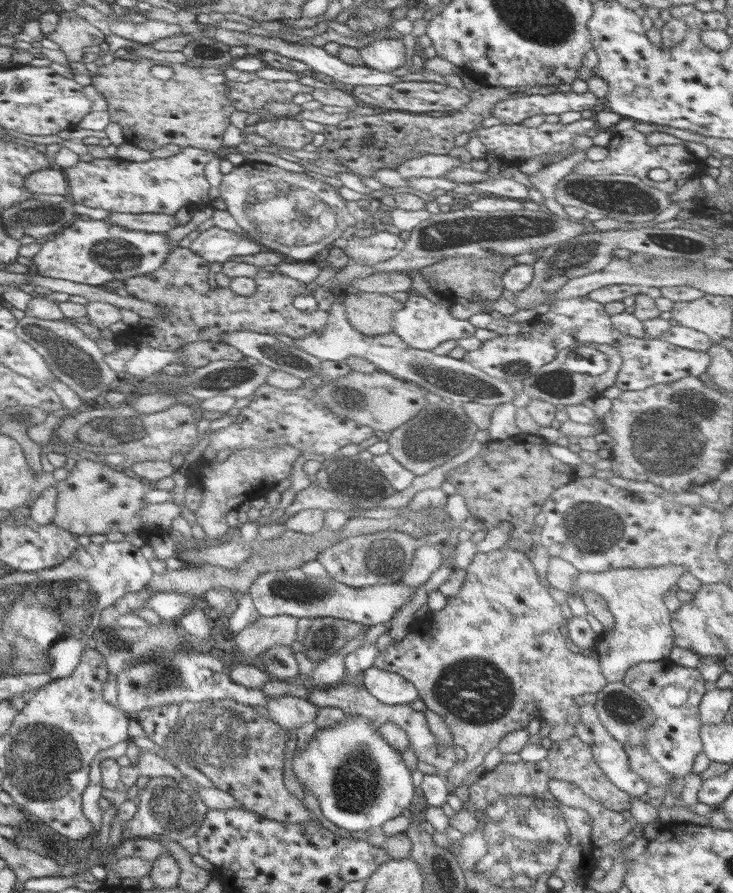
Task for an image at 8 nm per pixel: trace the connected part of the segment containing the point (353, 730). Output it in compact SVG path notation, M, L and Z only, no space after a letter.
M345 715L344 722L336 726L317 730L303 751L295 749L291 766L297 781L317 799L321 814L337 828L343 828L348 832L379 829L387 820L407 813L409 802L415 792L411 773L400 754L393 751L393 748L379 737L377 729L373 729L369 722L354 715Z

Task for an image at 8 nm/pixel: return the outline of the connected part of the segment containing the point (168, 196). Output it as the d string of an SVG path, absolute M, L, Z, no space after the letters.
M182 147L175 156L129 162L116 157L94 156L89 162L77 161L71 168L62 169L67 181L67 199L89 208L127 214L173 215L187 204L207 202L209 183L203 176L203 167L215 155L193 147Z

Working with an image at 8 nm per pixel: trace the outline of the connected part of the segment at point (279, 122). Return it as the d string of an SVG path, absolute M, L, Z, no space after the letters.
M293 117L262 118L253 124L253 133L291 151L302 149L313 137L313 133L303 128Z

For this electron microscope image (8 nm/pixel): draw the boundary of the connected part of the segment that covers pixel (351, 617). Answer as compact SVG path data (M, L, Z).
M287 568L281 571L267 571L259 575L247 588L246 593L249 594L256 611L261 617L287 615L296 619L320 619L327 616L369 627L391 620L395 612L414 597L413 591L415 591L415 588L401 586L400 583L377 583L361 588L351 588L351 586L341 584L335 580L327 580L327 578L324 579L318 575L313 575L312 572L306 570L301 572L301 568Z

